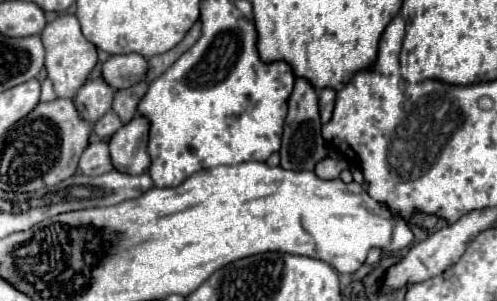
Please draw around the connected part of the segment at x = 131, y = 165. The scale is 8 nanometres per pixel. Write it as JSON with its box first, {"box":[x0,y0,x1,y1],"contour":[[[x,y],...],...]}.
{"box":[110,115,150,175],"contour":[[[136,115],[130,123],[122,125],[110,139],[112,163],[120,173],[138,175],[150,167],[148,155],[148,131],[150,123],[146,117]]]}

